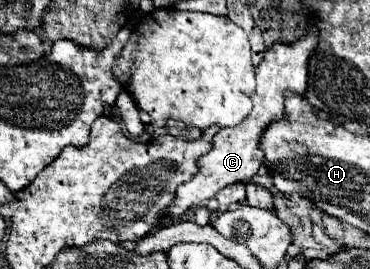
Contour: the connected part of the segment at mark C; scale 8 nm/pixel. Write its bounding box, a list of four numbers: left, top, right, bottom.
[162,25,318,219]

